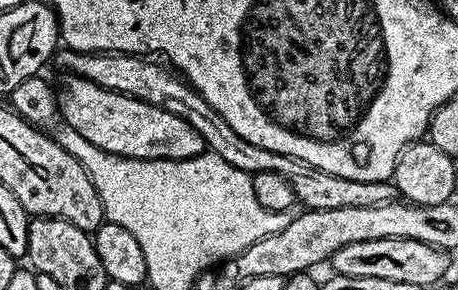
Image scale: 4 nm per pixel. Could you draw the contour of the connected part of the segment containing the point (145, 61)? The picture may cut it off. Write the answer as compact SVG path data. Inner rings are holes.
M62 49L55 54L52 63L60 70L67 71L70 77L87 79L104 89L112 89L116 93L124 93L133 99L144 101L148 105L156 105L168 113L176 113L206 142L206 150L216 153L216 157L224 157L228 165L236 165L244 173L253 177L256 173L280 173L288 185L292 185L295 200L303 208L316 209L362 209L364 205L380 205L391 202L396 190L393 182L365 183L364 181L348 181L348 177L336 177L332 173L324 173L324 169L316 169L299 159L293 159L280 153L272 153L260 145L252 145L252 141L244 141L195 87L190 86L177 70L169 66L161 67L158 63L149 63L149 58L140 55L127 55L116 51L72 51Z

